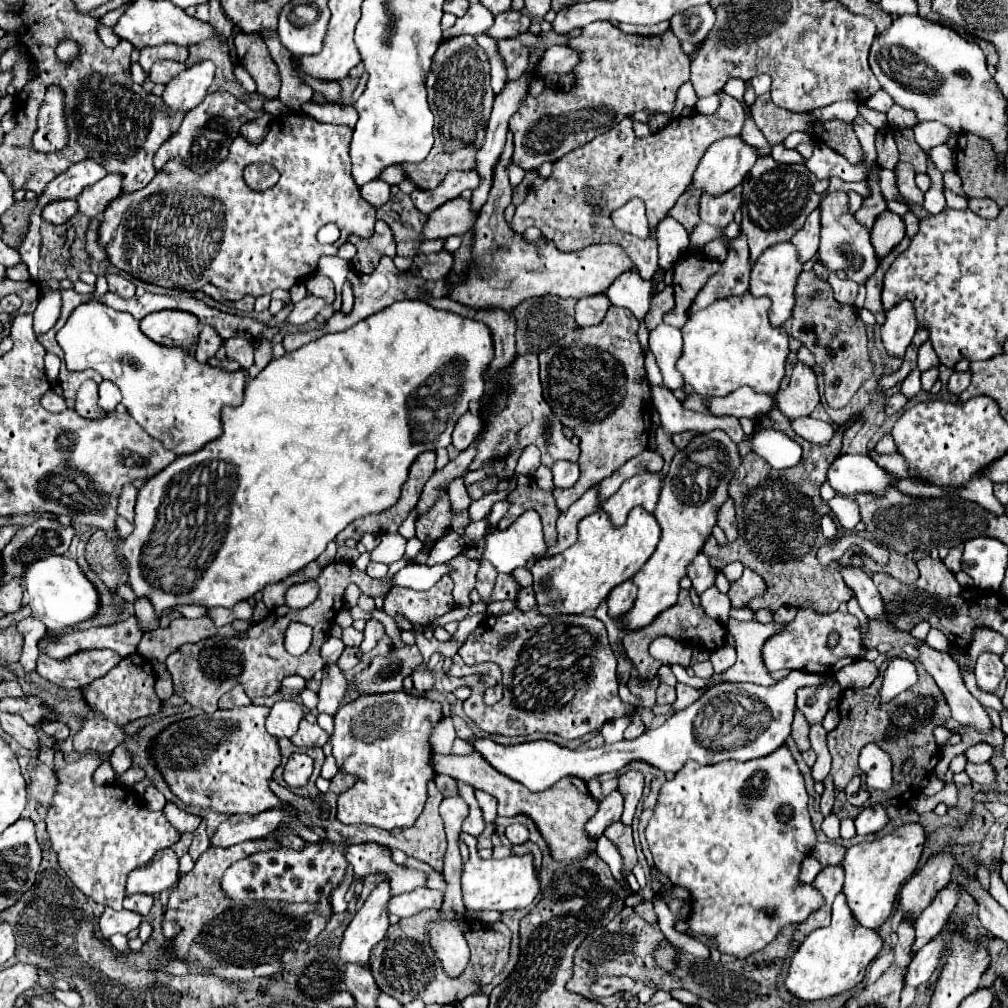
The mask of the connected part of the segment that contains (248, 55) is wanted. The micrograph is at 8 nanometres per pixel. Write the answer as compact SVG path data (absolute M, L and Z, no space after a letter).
M237 30L233 44L237 48L239 62L249 70L249 74L257 82L257 90L263 96L269 96L269 100L277 98L281 88L281 78L279 78L277 64L273 62L261 34L255 32L247 34L243 30Z

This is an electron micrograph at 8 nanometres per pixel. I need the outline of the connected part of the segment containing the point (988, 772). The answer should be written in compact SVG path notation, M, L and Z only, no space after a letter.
M967 762L965 772L977 784L995 784L997 782L997 772L995 772L995 768L989 762L985 762L985 764Z

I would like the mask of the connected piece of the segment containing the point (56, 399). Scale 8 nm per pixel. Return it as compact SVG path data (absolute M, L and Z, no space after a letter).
M49 390L49 392L41 398L41 404L43 404L43 408L49 410L49 412L63 412L63 410L67 410L65 398L59 396L59 394L55 394L53 390Z

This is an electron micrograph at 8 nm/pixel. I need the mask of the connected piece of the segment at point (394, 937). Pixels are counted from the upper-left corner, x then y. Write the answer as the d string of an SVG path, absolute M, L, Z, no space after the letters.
M425 910L413 918L401 918L397 924L391 924L387 936L371 950L369 966L373 978L381 992L393 996L401 1004L409 1004L419 998L425 1004L453 1004L461 1002L469 994L479 994L509 962L509 946L511 946L511 930L503 922L481 924L481 922L465 922L465 940L471 948L471 960L467 968L451 978L443 972L439 960L435 958L425 926L439 920L439 912Z

